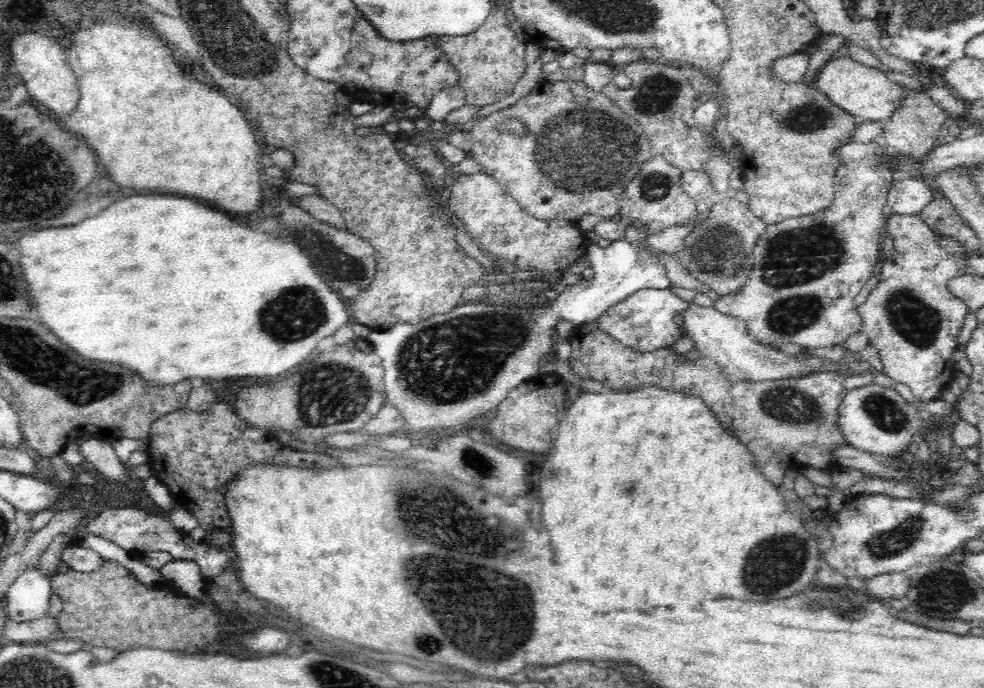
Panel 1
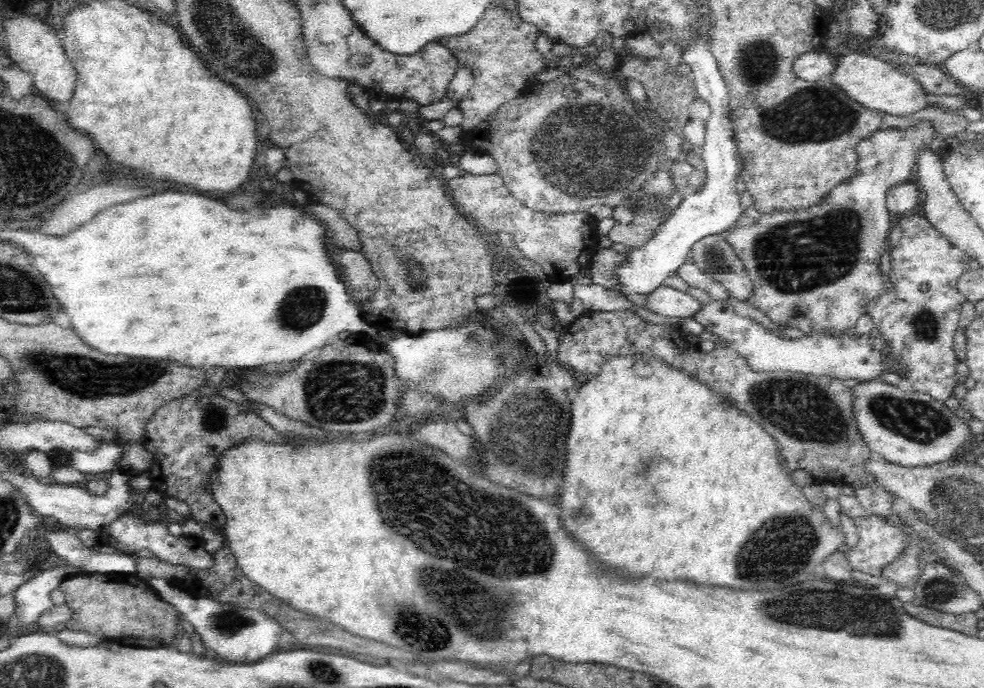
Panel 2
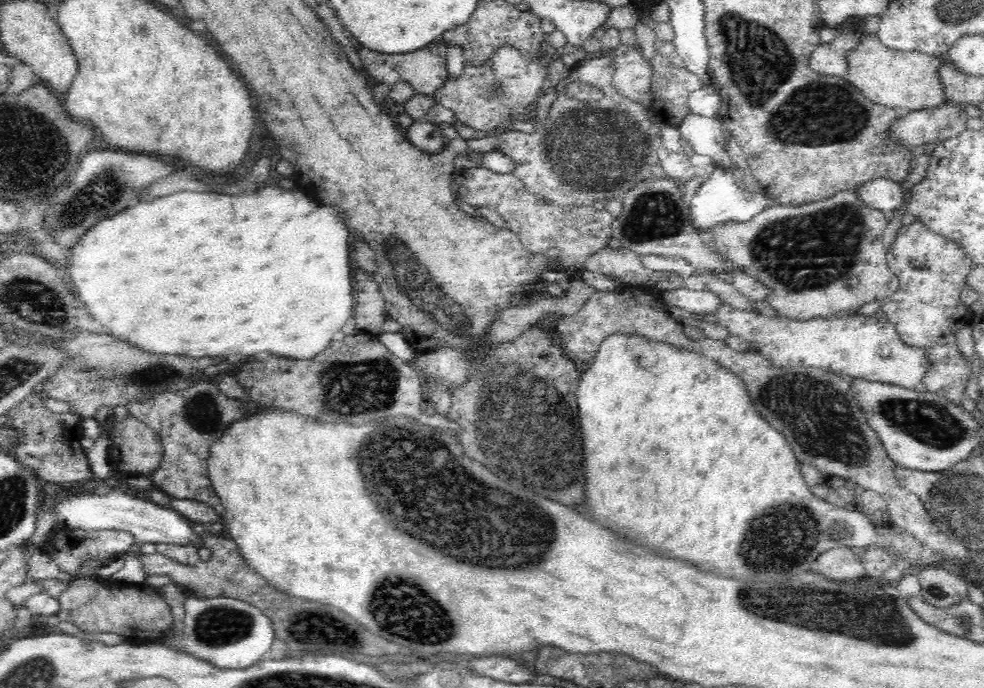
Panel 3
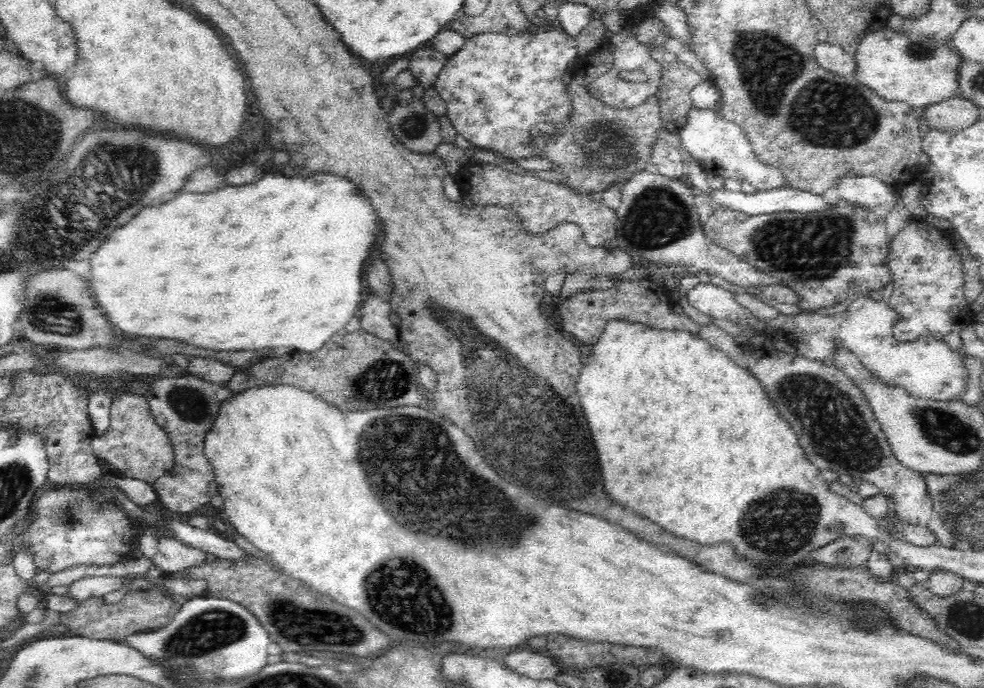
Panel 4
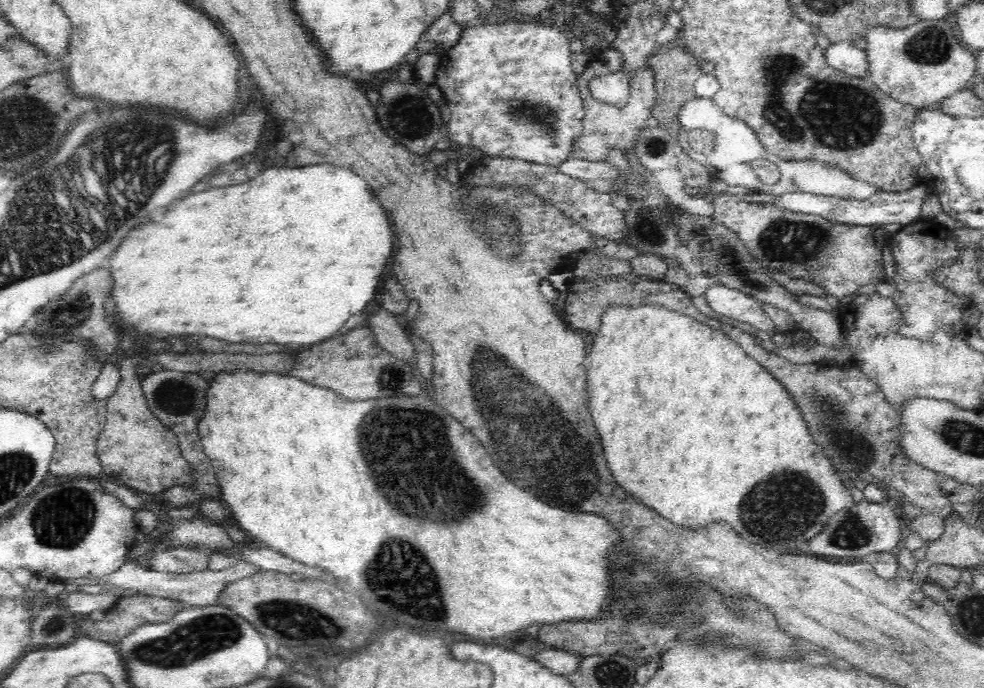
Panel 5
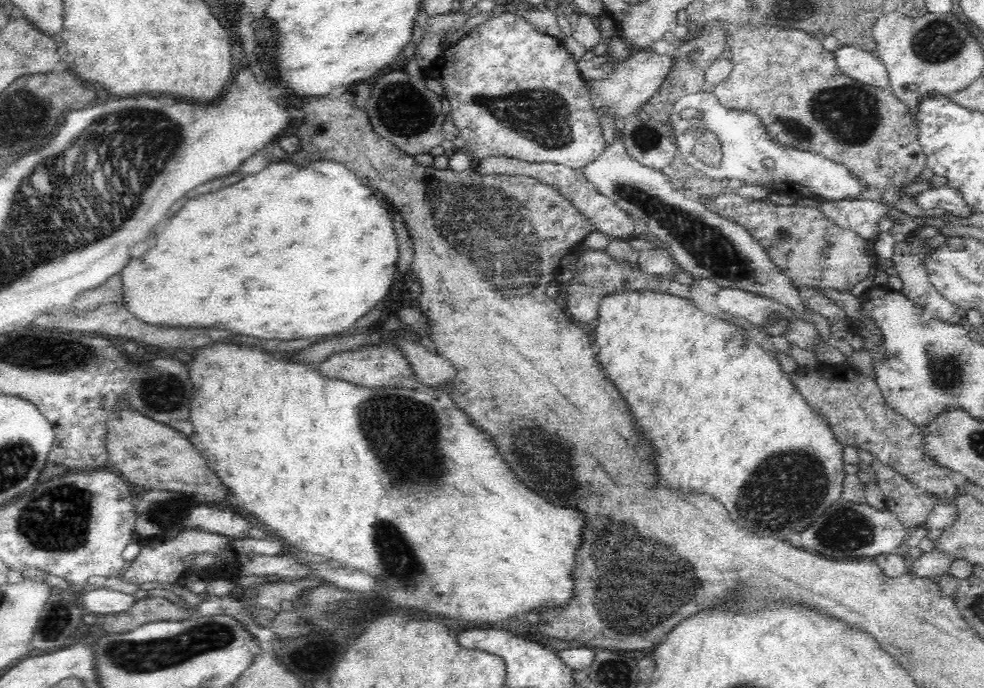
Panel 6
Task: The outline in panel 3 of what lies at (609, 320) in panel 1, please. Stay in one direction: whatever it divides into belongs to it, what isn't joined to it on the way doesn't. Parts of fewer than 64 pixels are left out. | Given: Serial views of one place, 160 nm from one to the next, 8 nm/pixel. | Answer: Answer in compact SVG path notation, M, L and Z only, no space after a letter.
M681 287L676 290L662 292L662 300L668 307L679 307L694 314L716 314L720 306L725 303L722 297L703 288L697 290Z

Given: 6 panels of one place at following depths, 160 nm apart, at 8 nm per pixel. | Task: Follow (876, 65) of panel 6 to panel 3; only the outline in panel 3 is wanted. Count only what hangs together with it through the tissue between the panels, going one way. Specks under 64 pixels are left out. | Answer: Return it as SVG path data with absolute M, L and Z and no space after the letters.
M862 28L856 32L850 30L844 37L836 37L829 44L818 45L818 48L812 51L809 60L812 69L833 77L844 76L849 67L848 54L856 48L862 33L864 33Z

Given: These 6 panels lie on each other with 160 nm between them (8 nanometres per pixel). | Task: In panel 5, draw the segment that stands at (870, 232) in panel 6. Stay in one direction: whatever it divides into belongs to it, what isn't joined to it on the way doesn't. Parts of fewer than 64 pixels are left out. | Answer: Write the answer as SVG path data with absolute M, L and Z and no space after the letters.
M918 186L911 190L898 193L876 191L865 200L844 199L809 193L789 193L777 196L774 206L783 207L785 210L817 214L836 224L854 224L854 226L882 226L882 224L900 223L906 225L914 223L920 216L920 210L924 202L928 200L928 194L924 186Z

